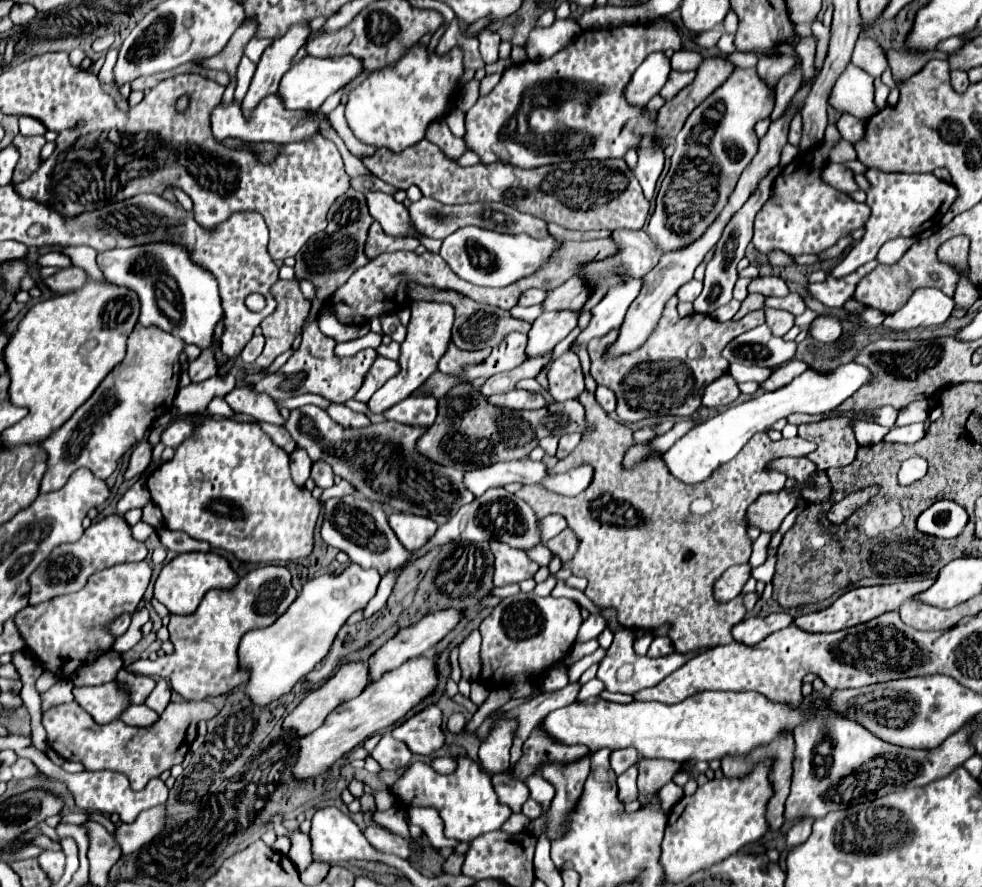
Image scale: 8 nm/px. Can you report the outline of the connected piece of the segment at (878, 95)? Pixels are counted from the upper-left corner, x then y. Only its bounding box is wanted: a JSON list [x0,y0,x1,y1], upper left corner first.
[874,78,890,111]

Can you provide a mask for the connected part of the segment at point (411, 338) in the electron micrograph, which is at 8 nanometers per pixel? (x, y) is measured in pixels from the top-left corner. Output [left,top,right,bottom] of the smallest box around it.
[368,301,454,415]

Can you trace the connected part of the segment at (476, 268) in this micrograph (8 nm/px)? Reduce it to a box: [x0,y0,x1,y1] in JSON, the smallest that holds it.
[440,225,560,287]

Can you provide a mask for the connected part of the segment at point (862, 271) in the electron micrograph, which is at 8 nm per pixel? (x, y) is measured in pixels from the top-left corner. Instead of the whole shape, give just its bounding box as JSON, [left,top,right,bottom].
[806,261,878,307]

